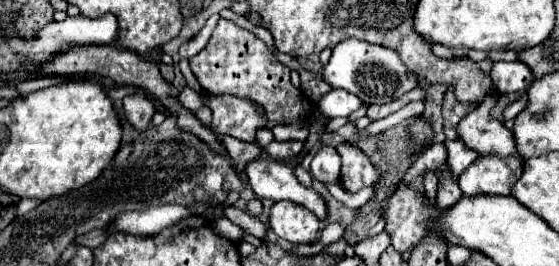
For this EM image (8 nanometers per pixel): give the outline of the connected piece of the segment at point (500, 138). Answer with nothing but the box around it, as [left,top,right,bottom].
[457,94,519,156]

